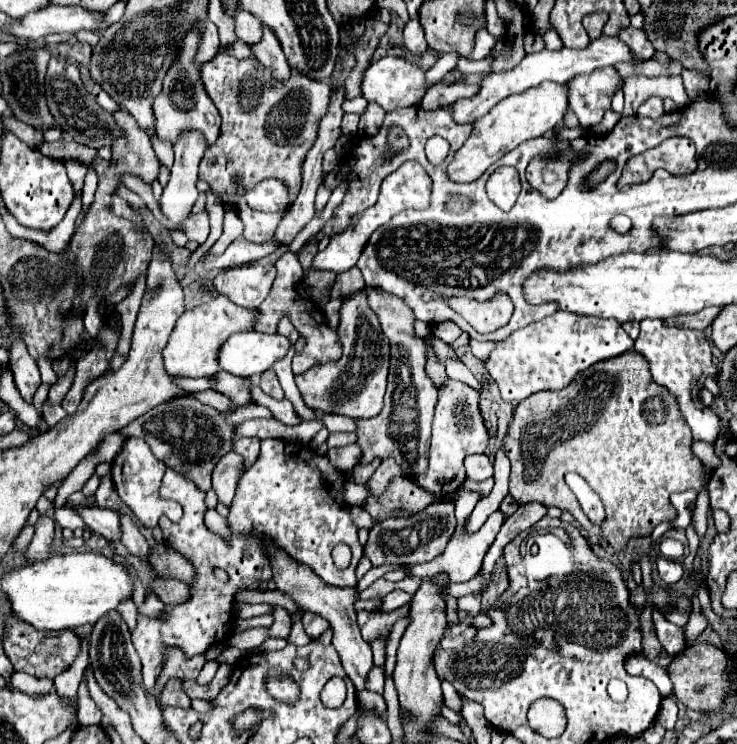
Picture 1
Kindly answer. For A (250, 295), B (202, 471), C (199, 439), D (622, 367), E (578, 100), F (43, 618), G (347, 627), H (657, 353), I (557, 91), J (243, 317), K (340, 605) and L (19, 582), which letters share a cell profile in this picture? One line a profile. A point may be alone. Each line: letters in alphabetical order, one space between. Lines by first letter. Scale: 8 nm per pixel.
A
B C
D
E
F L
G K
H
I
J

